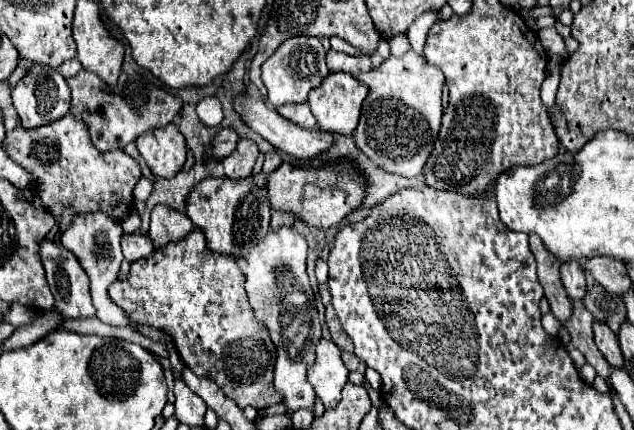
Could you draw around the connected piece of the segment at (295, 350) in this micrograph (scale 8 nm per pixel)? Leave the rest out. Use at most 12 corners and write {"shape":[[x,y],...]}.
{"shape":[[269,230],[245,290],[277,346],[287,414],[313,408],[307,382],[321,324],[307,240]]}

